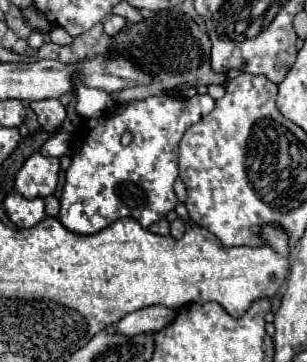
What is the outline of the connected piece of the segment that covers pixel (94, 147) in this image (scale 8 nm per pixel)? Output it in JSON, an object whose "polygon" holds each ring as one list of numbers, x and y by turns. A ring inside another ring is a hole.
{"polygon":[[160,94,130,102,122,114,86,120,82,132,74,138,72,164,66,170,66,184,60,198,58,220,76,234,96,234,118,218,126,216,138,220,142,228,148,228,152,222,162,220,178,204,174,192,174,180,178,176,178,142,182,134,202,116,210,114,212,108,214,100,208,94,196,94,192,98,172,98,168,94],[124,130,130,130,134,136,128,146,120,144,120,136]]}

